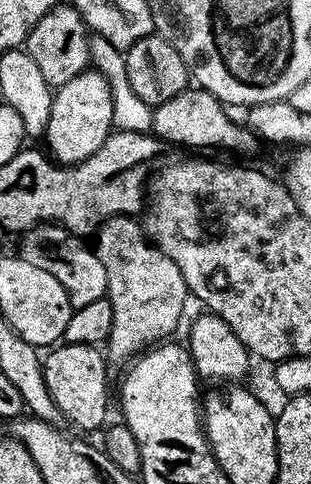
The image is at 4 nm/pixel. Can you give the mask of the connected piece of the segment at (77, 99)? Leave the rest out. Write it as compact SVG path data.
M84 70L74 80L55 87L50 108L50 120L46 127L47 149L51 157L61 164L85 162L113 133L114 104L110 96L110 84L97 70Z

